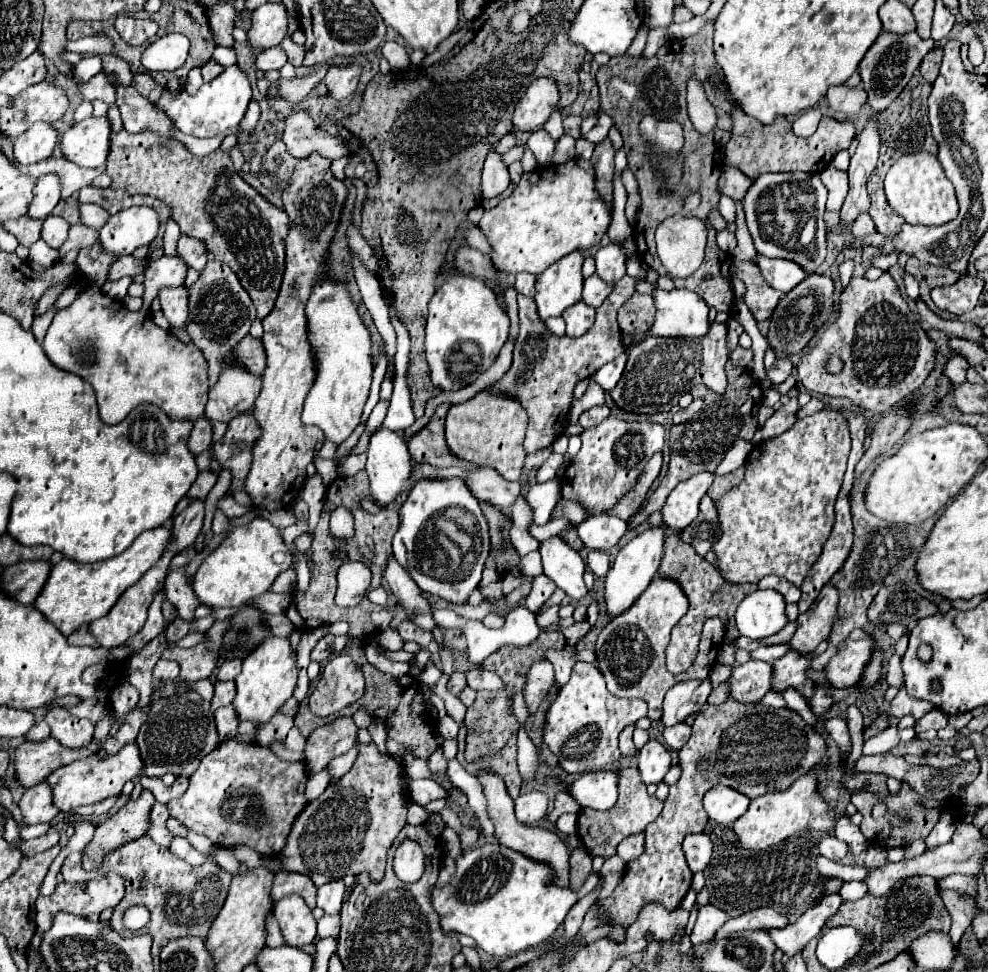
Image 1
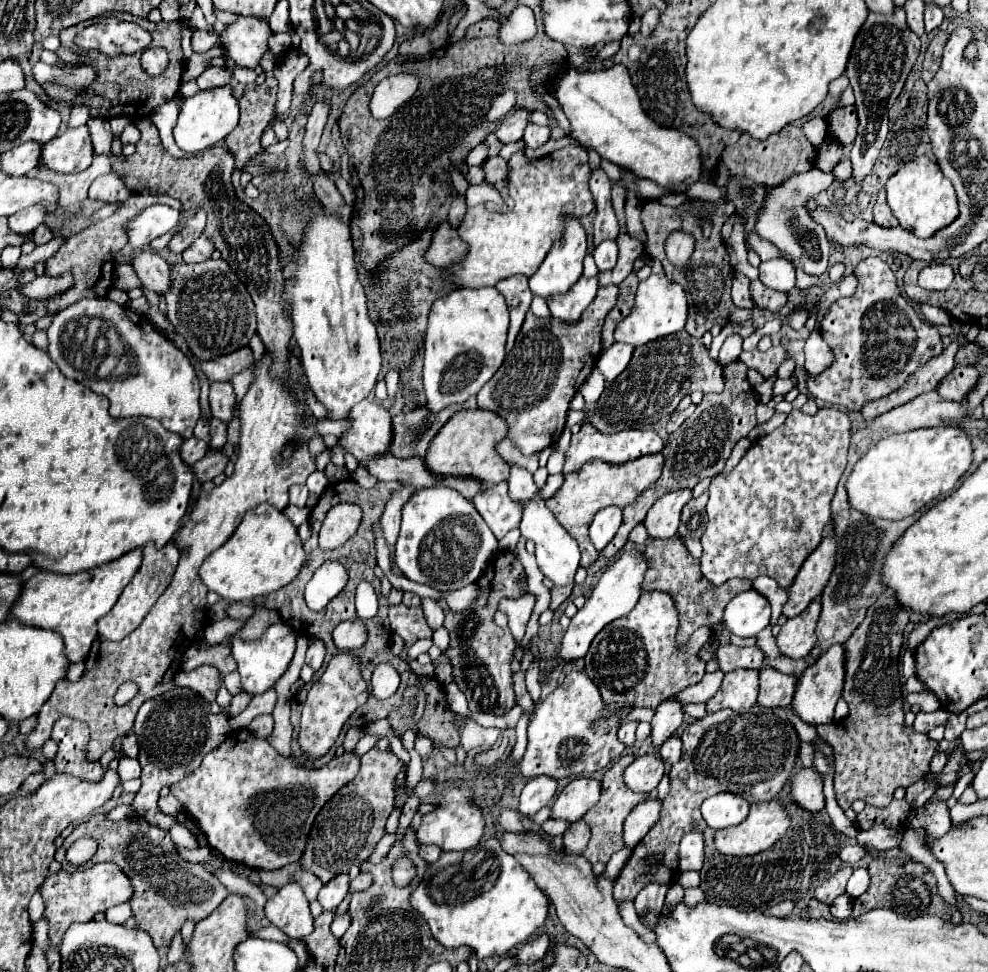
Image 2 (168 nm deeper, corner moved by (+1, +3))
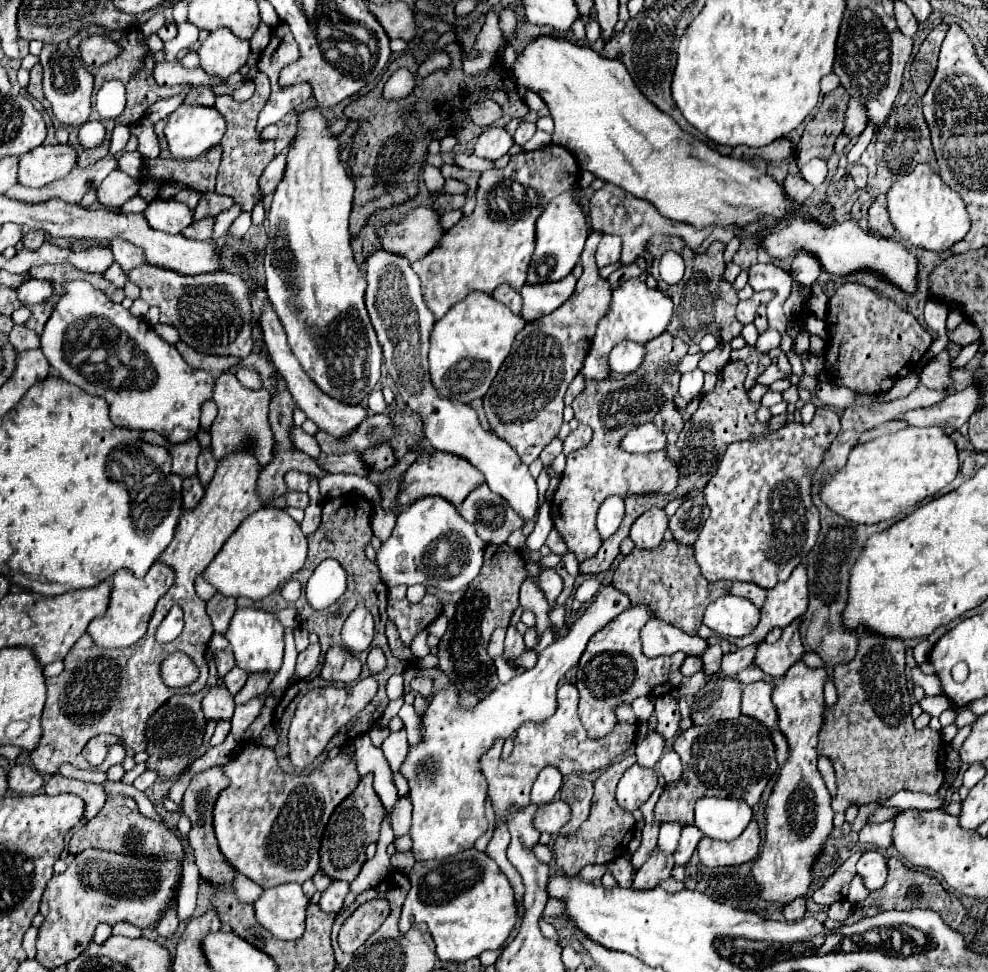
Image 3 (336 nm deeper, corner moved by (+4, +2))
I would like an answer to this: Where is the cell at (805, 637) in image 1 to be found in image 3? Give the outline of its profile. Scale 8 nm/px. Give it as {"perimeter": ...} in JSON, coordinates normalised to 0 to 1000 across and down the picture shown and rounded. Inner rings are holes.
{"perimeter":[[[807,636],[799,644],[795,644],[790,656],[784,663],[776,663],[776,660],[768,663],[764,683],[768,687],[772,687],[774,693],[790,695],[805,681],[809,681],[813,677],[815,667],[813,667],[813,660],[811,660],[809,644],[811,644],[811,636]]]}

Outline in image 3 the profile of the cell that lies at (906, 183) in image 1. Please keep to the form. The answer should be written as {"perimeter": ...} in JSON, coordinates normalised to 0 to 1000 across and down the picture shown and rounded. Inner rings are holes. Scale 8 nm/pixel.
{"perimeter":[[[928,169],[920,179],[914,179],[904,187],[898,198],[898,216],[908,245],[936,257],[954,259],[967,249],[975,247],[983,235],[981,220],[971,200],[963,195],[938,169]]]}

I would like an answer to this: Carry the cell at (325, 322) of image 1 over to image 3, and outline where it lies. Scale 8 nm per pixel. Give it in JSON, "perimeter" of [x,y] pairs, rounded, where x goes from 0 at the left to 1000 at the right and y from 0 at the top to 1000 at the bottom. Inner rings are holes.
{"perimeter":[[[321,113],[305,115],[290,175],[276,200],[272,214],[272,251],[268,255],[268,298],[286,333],[295,362],[309,385],[335,409],[349,416],[367,416],[380,401],[386,385],[386,356],[369,317],[369,284],[353,253],[353,220],[357,214],[357,185],[343,165],[343,146],[331,134],[331,123]]]}

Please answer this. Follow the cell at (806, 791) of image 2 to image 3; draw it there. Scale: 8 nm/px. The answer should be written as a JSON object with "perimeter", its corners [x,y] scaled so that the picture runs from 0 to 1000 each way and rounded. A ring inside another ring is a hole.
{"perimeter":[[[813,681],[797,689],[793,704],[782,710],[782,724],[788,733],[788,749],[797,757],[801,776],[790,788],[786,807],[776,825],[776,858],[774,870],[764,885],[760,899],[770,912],[770,922],[782,928],[801,928],[813,922],[823,903],[821,889],[833,872],[835,862],[843,852],[841,817],[827,792],[827,753],[833,747],[833,706],[841,698],[839,687],[819,687]]]}

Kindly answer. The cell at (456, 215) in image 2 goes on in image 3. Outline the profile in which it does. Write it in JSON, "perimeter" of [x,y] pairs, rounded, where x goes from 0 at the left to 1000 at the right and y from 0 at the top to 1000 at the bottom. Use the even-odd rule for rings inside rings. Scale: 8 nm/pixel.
{"perimeter":[[[430,169],[428,171],[428,183],[430,183],[430,189],[432,189],[434,198],[438,198],[438,200],[444,200],[448,195],[448,191],[450,191],[450,183],[448,183],[446,175],[440,173],[440,171]]]}

